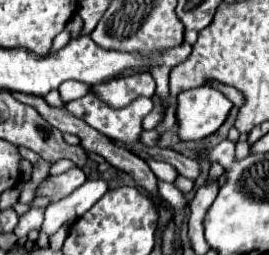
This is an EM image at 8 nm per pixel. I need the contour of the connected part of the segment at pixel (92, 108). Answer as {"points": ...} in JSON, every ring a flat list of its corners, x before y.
{"points":[[87,92,83,98,67,102,65,108,101,134,109,136,111,140,131,146,139,144,139,136,143,132,143,118,151,112,153,102,151,98,137,98,121,110,113,110,111,106,105,106,105,102,97,98,97,94]]}

